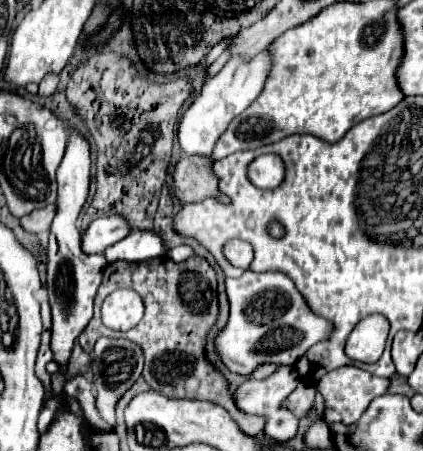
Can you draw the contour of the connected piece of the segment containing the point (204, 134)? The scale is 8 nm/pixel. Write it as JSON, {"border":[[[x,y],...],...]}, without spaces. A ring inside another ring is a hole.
{"border":[[[259,52],[251,62],[245,62],[241,58],[229,60],[211,80],[207,80],[199,92],[199,96],[193,100],[193,104],[181,114],[179,128],[177,128],[177,142],[181,148],[181,154],[199,154],[199,156],[211,156],[217,138],[225,132],[229,122],[241,114],[263,90],[265,78],[269,74],[269,54]]]}

